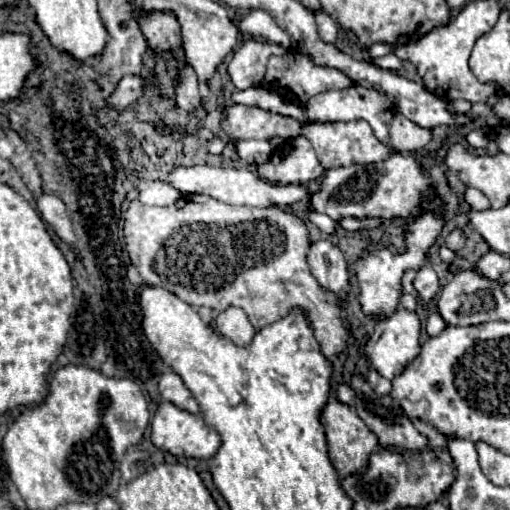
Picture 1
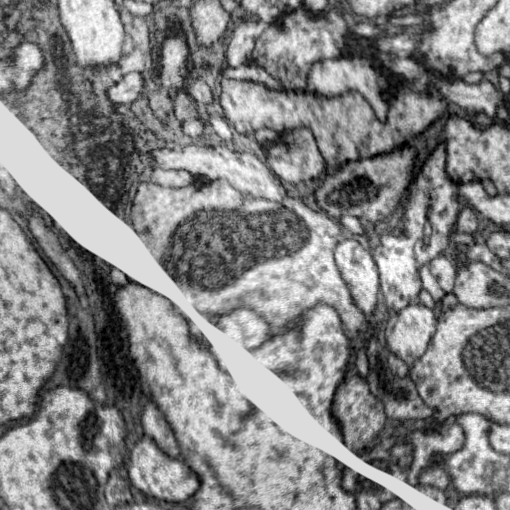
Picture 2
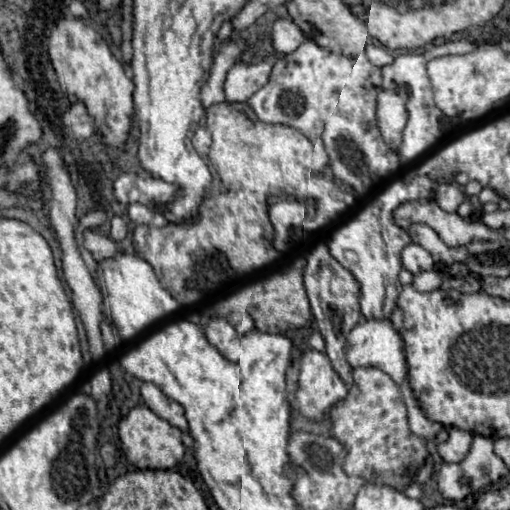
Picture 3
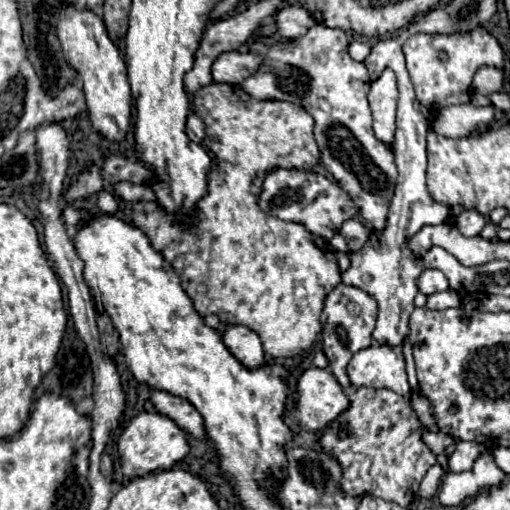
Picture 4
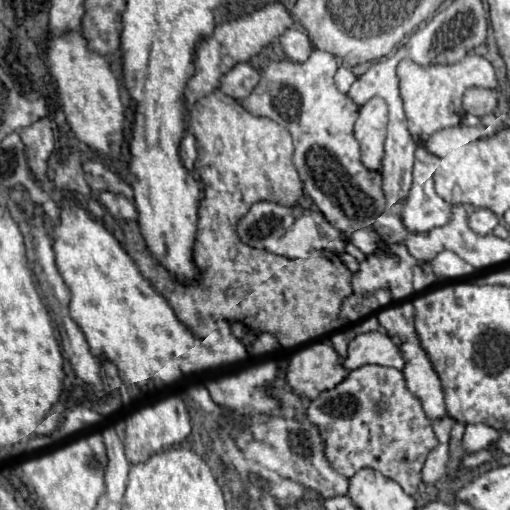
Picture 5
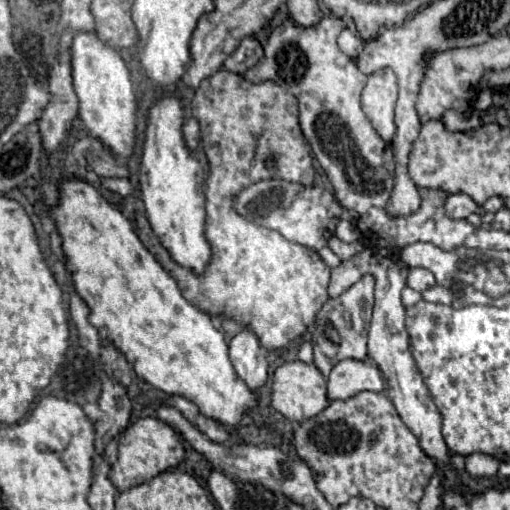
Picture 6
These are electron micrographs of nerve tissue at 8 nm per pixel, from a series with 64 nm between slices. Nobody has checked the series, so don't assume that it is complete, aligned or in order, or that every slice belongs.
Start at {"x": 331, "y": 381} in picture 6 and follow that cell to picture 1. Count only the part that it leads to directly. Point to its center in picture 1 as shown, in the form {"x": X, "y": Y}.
{"x": 395, "y": 342}

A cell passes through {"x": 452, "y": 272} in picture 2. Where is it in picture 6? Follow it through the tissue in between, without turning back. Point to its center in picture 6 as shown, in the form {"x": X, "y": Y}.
{"x": 419, "y": 280}

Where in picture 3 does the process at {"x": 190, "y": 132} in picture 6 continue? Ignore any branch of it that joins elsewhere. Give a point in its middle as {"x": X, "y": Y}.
{"x": 202, "y": 138}

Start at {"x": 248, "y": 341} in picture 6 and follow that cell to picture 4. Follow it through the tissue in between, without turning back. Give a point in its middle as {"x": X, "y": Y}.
{"x": 244, "y": 342}

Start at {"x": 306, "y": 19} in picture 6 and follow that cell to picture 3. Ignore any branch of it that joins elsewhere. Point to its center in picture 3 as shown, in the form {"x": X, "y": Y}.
{"x": 288, "y": 35}

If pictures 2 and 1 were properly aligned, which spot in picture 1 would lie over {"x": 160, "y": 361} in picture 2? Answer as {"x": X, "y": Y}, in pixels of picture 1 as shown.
{"x": 171, "y": 344}

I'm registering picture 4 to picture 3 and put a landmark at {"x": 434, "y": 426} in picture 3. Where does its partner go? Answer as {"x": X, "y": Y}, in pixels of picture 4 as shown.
{"x": 438, "y": 437}

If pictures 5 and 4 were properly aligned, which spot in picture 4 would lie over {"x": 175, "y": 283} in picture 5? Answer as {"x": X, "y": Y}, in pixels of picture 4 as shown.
{"x": 183, "y": 253}

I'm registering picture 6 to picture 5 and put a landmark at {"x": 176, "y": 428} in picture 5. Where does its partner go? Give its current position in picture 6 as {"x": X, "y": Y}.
{"x": 176, "y": 455}

